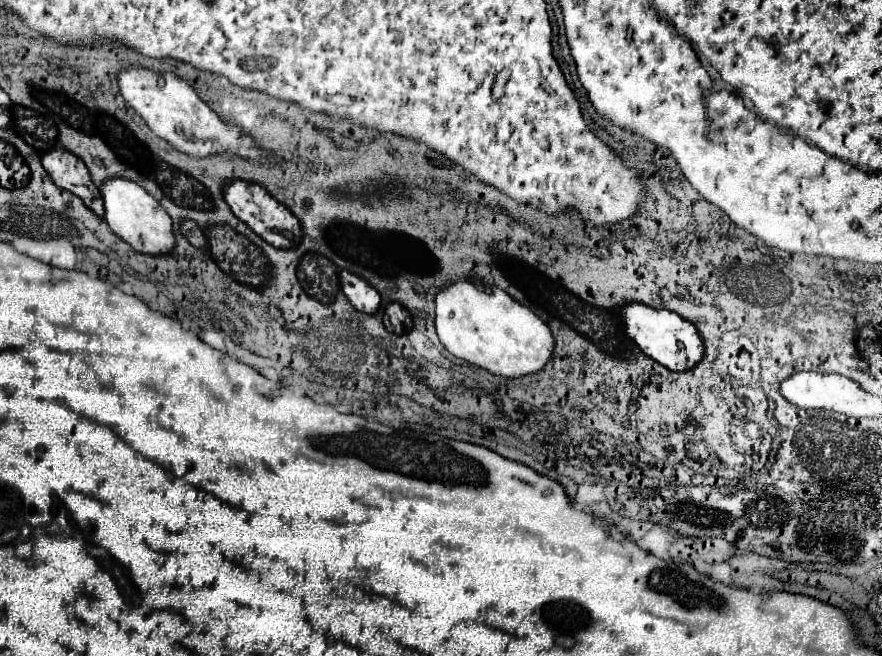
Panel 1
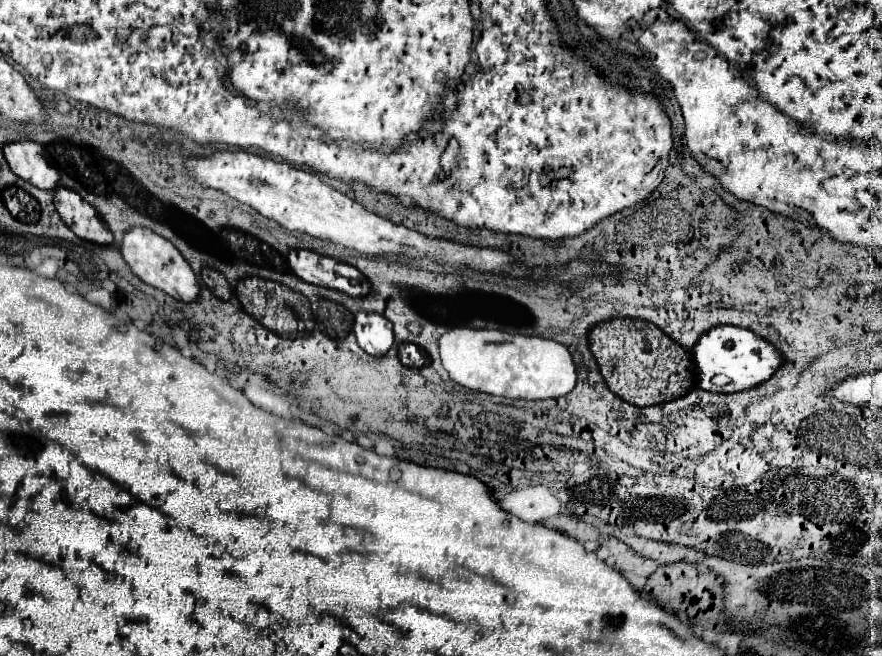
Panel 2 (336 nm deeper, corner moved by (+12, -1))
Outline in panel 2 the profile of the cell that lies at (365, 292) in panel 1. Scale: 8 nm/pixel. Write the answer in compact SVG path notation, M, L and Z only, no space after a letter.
M359 311L353 321L353 333L361 349L369 355L385 355L393 347L393 327L379 313Z

